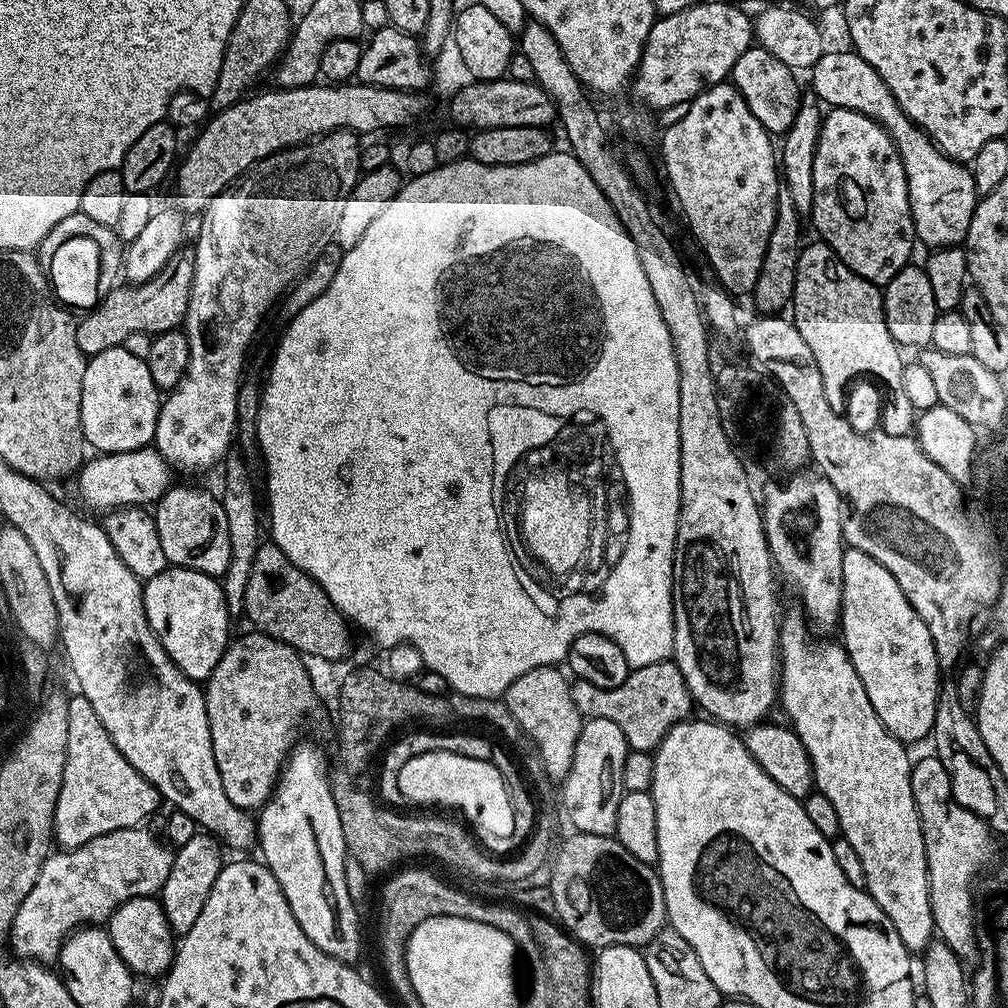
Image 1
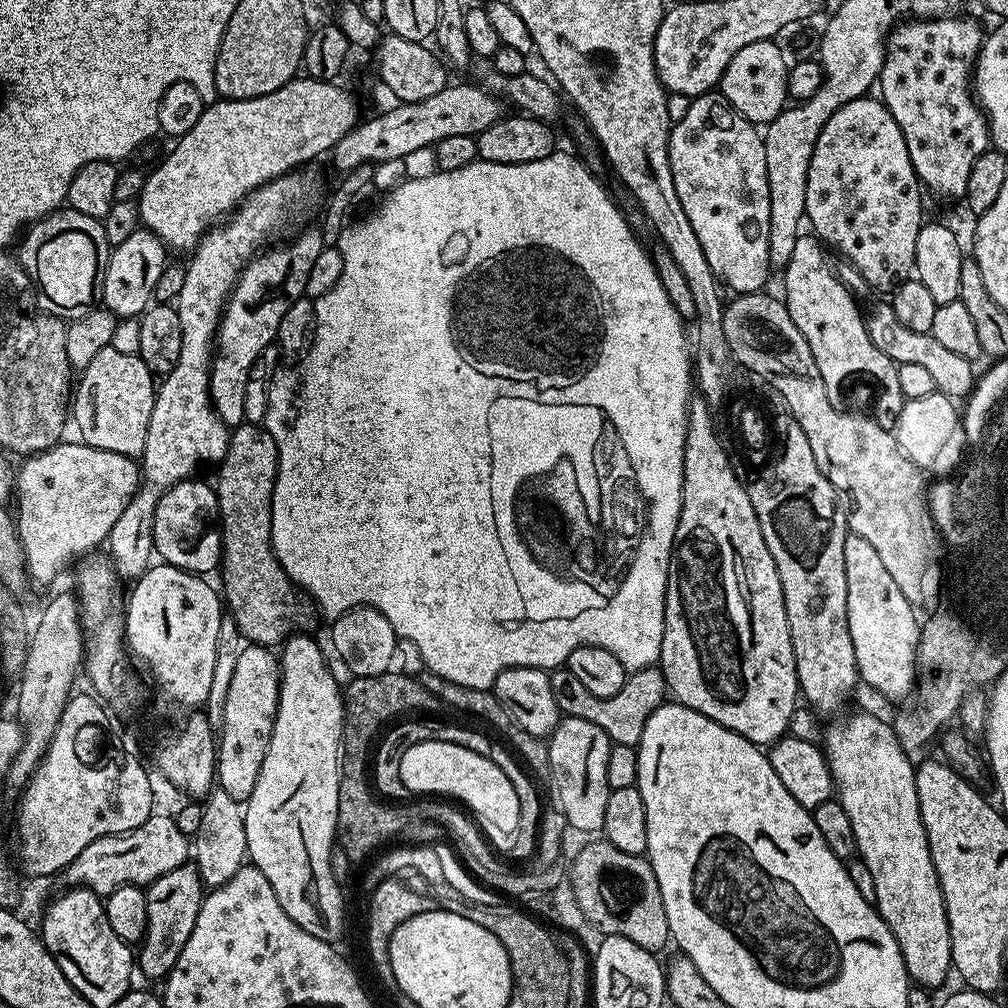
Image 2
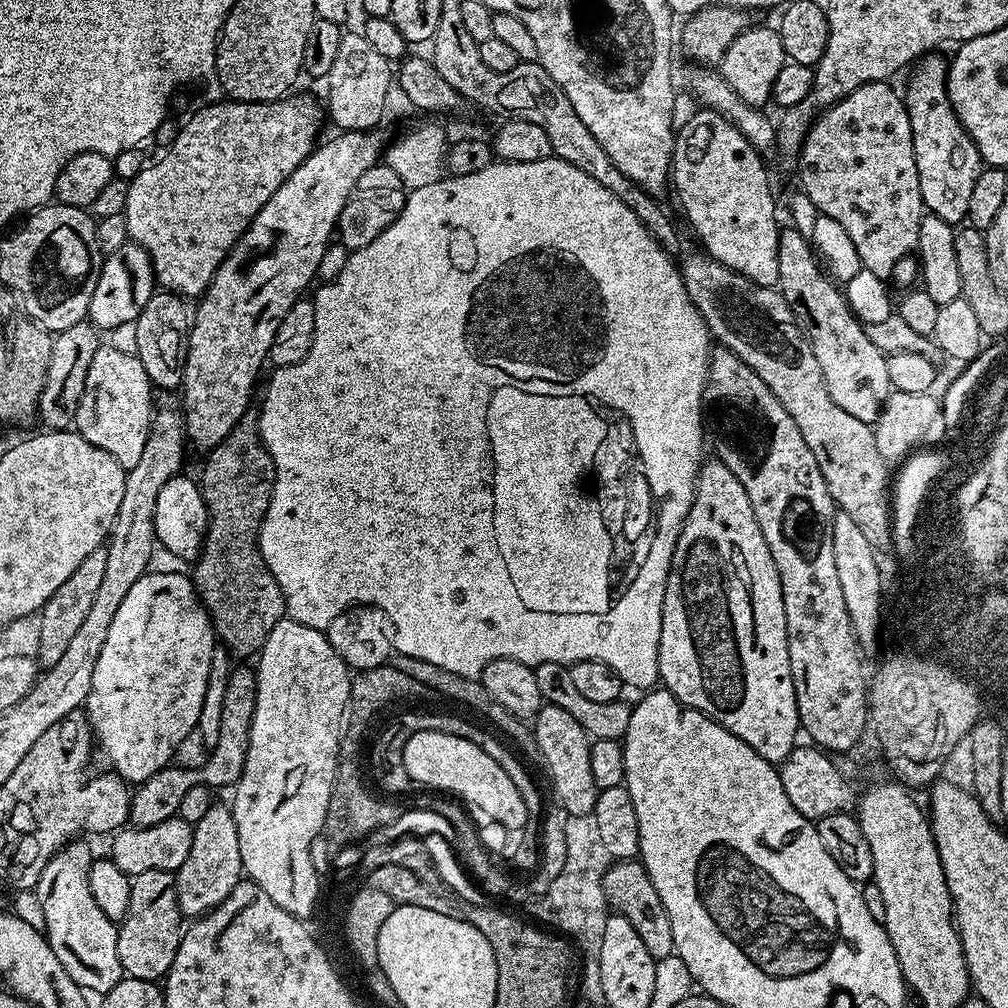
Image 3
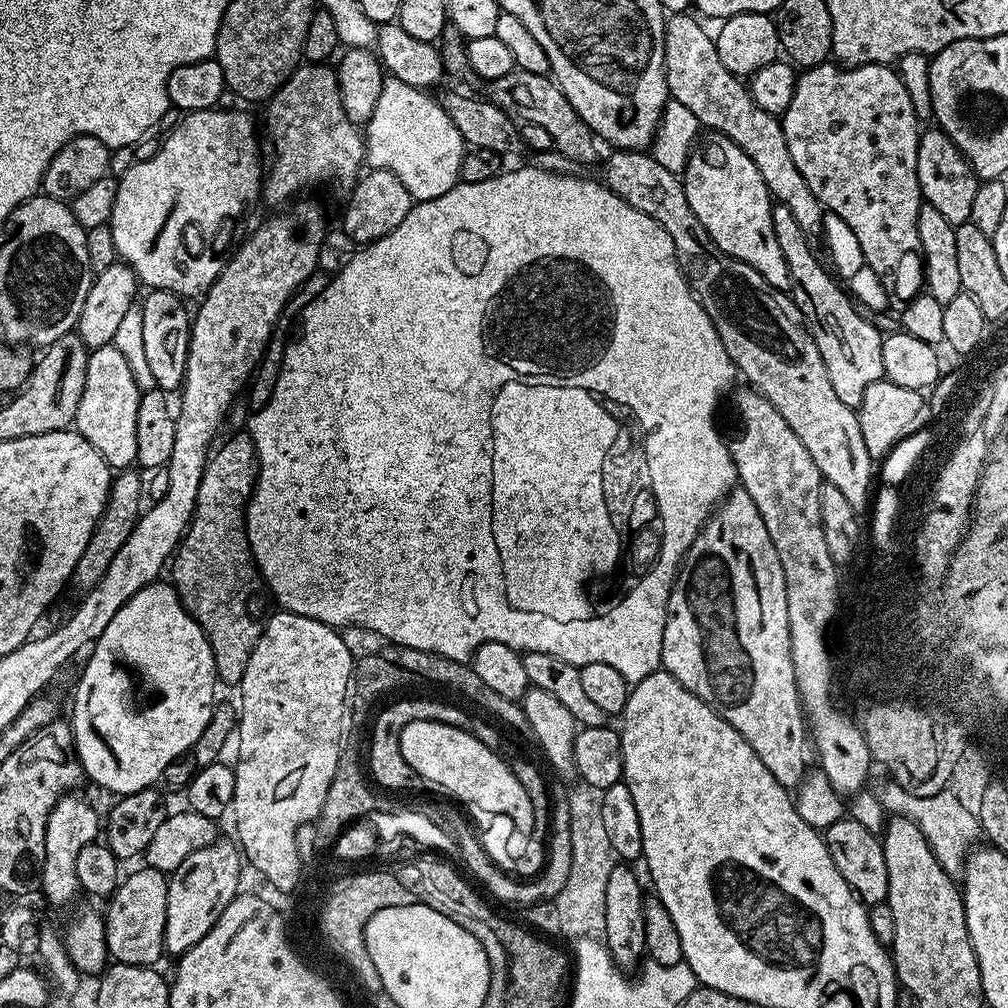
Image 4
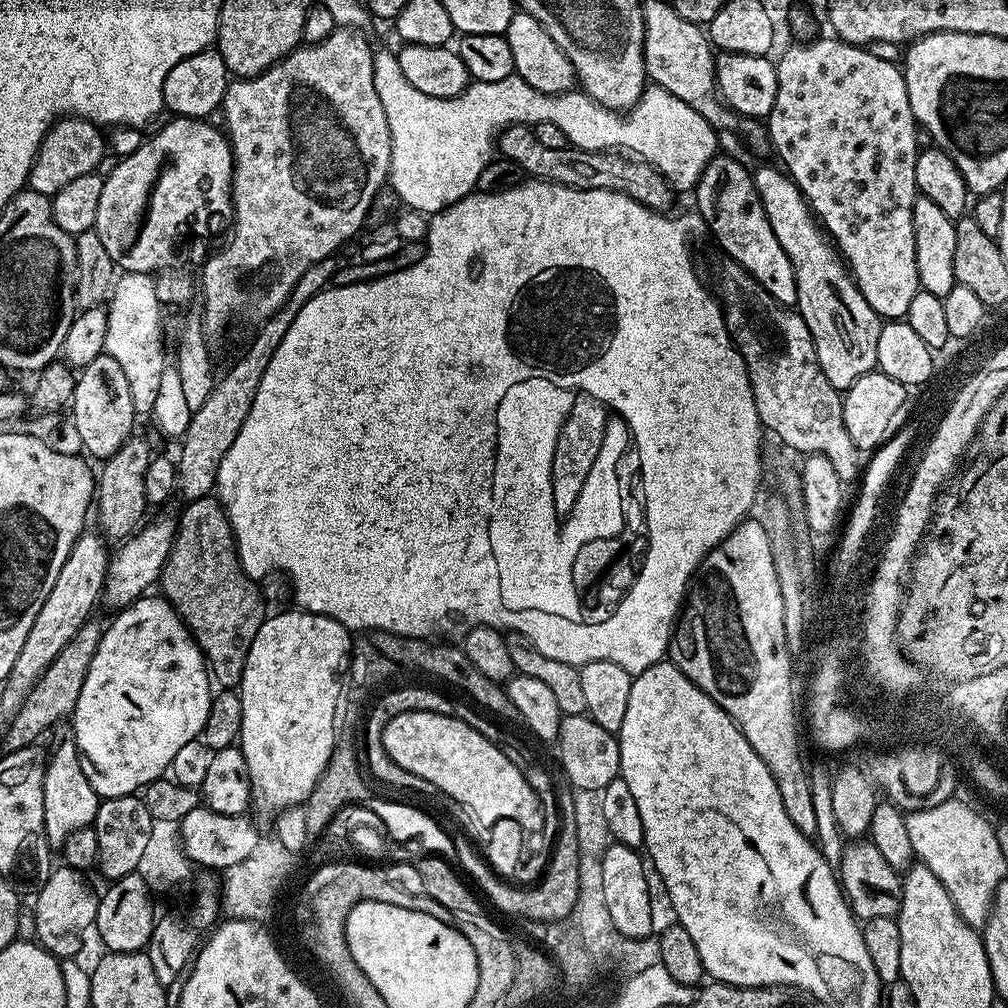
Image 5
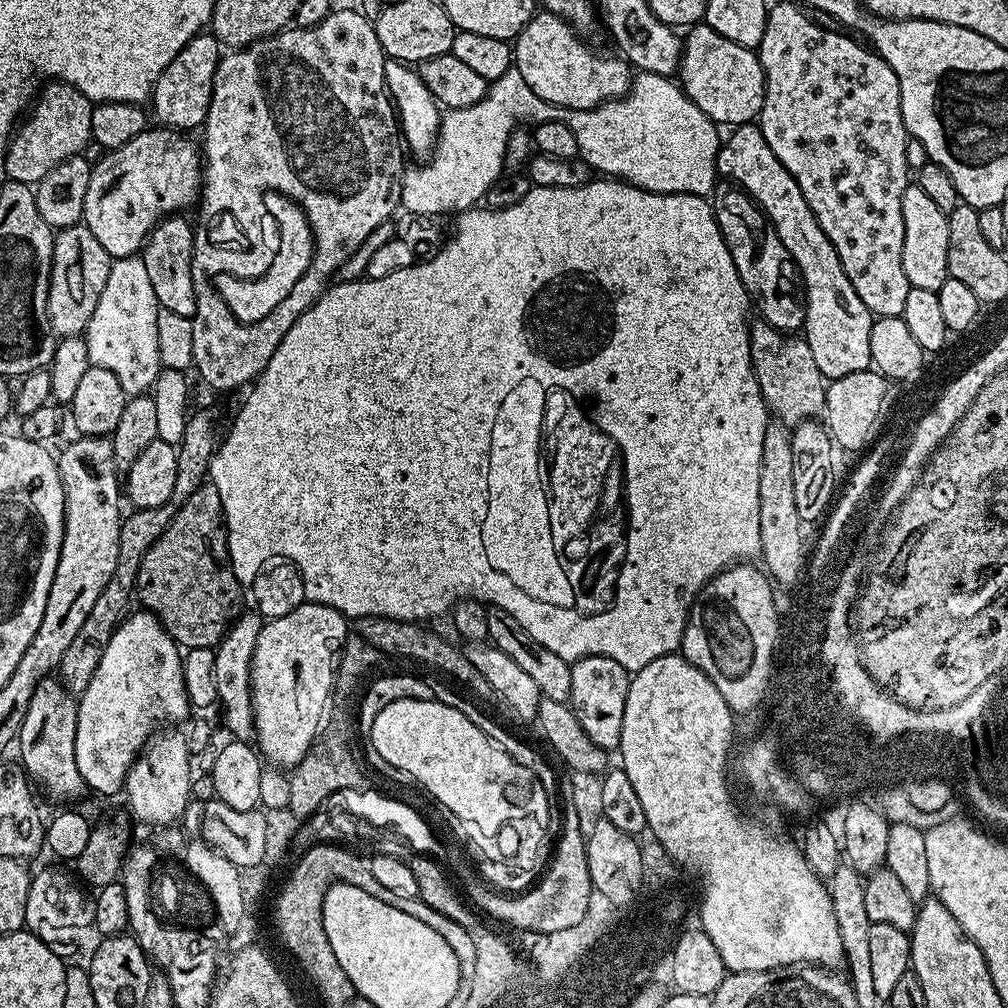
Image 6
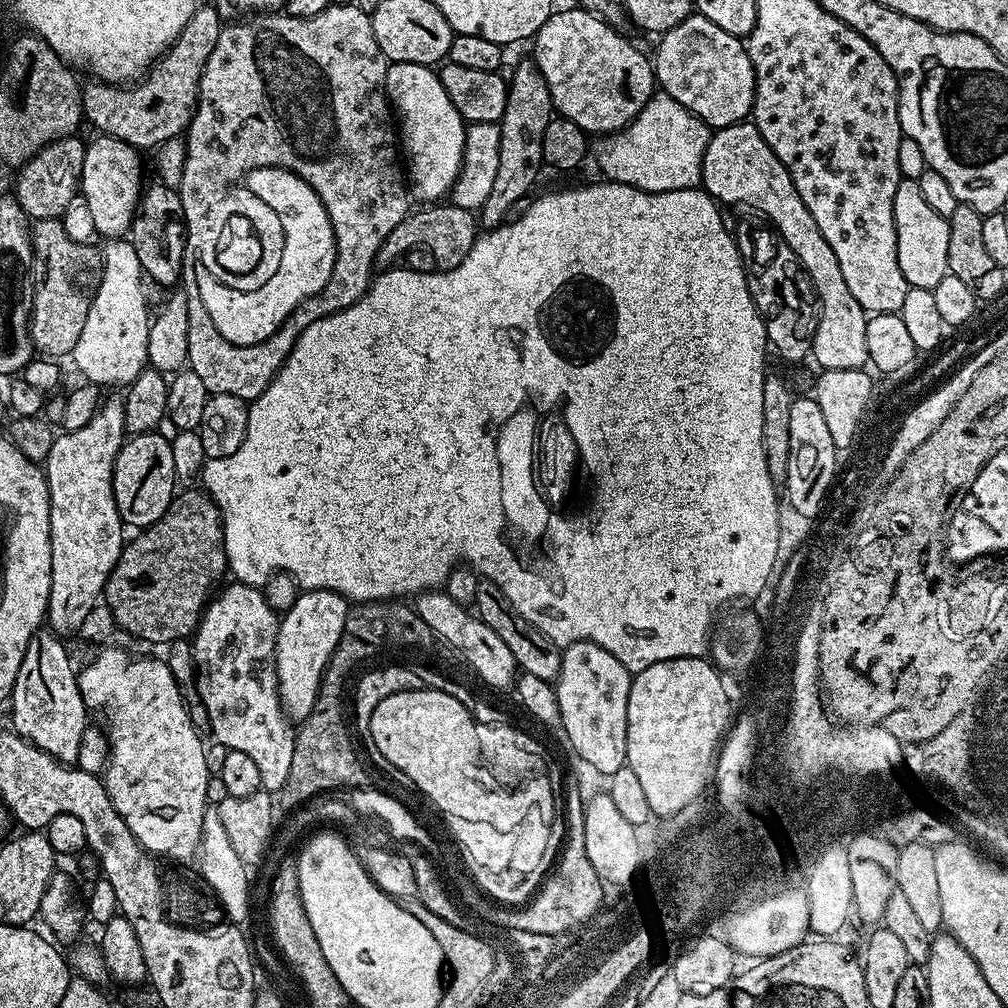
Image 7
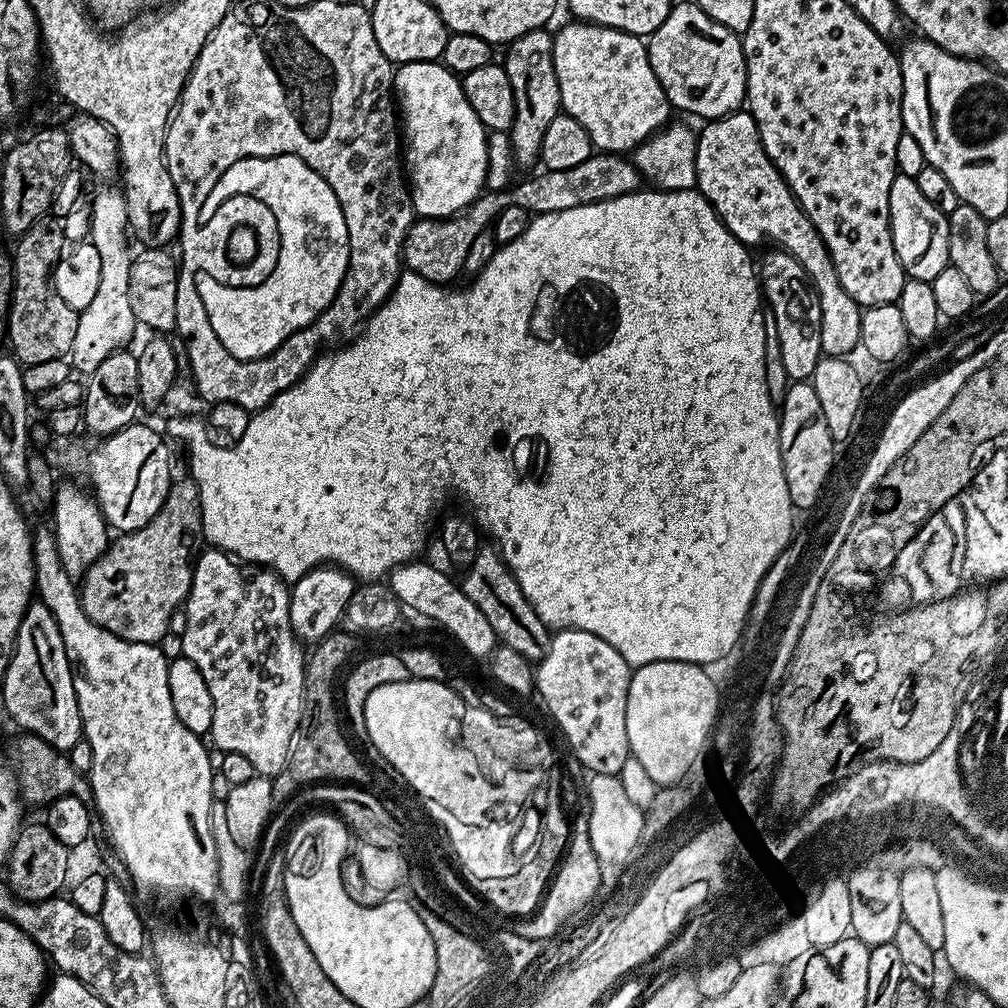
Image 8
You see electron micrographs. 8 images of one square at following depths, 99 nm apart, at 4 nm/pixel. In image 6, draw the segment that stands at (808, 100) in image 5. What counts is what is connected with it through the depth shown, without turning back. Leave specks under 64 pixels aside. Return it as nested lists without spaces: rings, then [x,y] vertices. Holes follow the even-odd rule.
[[[782,2],[773,9],[771,7],[767,13],[765,34],[758,49],[760,65],[764,70],[764,105],[758,117],[758,127],[762,130],[770,150],[774,150],[778,162],[782,162],[782,166],[786,166],[786,170],[790,170],[794,182],[798,182],[798,186],[802,190],[810,210],[818,218],[826,238],[830,238],[834,250],[838,250],[838,258],[846,270],[846,278],[850,278],[858,298],[862,298],[862,302],[870,309],[873,317],[902,316],[902,306],[906,306],[906,294],[910,287],[906,278],[906,270],[902,270],[902,242],[904,241],[902,194],[910,183],[910,177],[908,177],[910,137],[902,118],[898,78],[894,74],[894,70],[890,70],[888,63],[871,47],[863,48],[859,44],[859,42],[861,43],[859,39],[851,40],[850,37],[843,36],[843,34],[848,35],[843,31],[840,31],[841,33],[831,32],[830,29],[811,22],[806,15],[808,14],[798,4],[796,6],[790,2]]]

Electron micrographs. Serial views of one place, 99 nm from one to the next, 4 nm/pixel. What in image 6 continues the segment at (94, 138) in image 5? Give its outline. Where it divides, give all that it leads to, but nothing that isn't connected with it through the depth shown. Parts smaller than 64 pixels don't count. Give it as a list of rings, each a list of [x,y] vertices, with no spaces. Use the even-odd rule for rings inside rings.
[[[52,82],[47,87],[48,93],[35,101],[37,104],[36,109],[35,104],[31,109],[32,117],[28,121],[25,119],[13,135],[7,157],[3,161],[4,168],[8,171],[7,179],[17,180],[19,184],[39,184],[51,168],[66,162],[72,156],[81,155],[85,151],[84,147],[93,143],[93,101],[87,100],[74,86],[63,82]]]

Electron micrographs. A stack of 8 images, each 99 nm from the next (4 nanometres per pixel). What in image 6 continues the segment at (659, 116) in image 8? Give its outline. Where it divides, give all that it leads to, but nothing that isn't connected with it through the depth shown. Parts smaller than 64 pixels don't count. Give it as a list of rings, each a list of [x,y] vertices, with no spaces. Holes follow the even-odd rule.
[[[537,11],[522,26],[514,41],[514,66],[538,98],[574,111],[596,108],[605,100],[619,100],[628,93],[634,75],[628,61],[616,54],[595,56],[580,40],[581,33],[552,12]]]

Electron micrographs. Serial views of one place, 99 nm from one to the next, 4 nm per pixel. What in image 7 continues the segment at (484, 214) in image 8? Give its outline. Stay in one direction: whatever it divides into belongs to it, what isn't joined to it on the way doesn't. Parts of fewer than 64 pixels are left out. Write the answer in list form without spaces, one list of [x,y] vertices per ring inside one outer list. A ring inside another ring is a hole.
[[[438,202],[411,211],[402,222],[394,226],[386,240],[375,255],[373,269],[377,273],[387,271],[401,254],[416,247],[426,248],[439,271],[448,271],[462,264],[462,259],[473,248],[478,235],[478,220],[475,213],[468,208],[459,207],[451,202]]]

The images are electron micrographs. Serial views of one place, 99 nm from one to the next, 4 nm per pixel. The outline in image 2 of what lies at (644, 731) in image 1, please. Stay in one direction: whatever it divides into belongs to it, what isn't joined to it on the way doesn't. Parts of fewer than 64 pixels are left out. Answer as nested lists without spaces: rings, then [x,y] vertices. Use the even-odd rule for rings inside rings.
[[[561,666],[550,675],[550,690],[554,690],[554,702],[558,702],[561,713],[564,716],[574,718],[586,718],[586,722],[594,722],[594,726],[602,726],[613,744],[631,744],[633,746],[640,743],[642,738],[642,726],[646,726],[646,718],[654,714],[654,710],[659,704],[665,703],[666,685],[664,673],[659,667],[653,666],[643,668],[629,675],[627,682],[610,698],[598,698],[570,674],[566,666]]]

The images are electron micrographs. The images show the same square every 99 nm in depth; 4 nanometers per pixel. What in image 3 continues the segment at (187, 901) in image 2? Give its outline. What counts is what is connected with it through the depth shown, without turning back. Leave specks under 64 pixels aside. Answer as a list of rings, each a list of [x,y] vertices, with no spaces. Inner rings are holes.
[[[146,870],[131,877],[131,881],[130,906],[116,929],[118,962],[124,976],[160,982],[168,975],[182,935],[182,913],[178,906],[176,877],[171,872]]]

